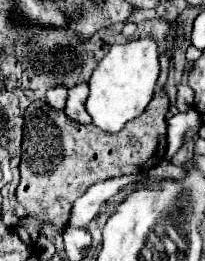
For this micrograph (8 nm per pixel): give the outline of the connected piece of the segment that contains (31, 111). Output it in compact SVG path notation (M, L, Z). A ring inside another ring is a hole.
M178 20L170 22L168 40L172 48L160 54L160 76L154 90L154 98L148 104L148 110L134 118L120 130L120 134L108 134L94 124L78 124L70 120L62 110L52 110L44 100L36 100L28 106L24 114L24 142L22 142L22 162L20 162L20 186L16 190L18 202L28 210L28 216L20 220L16 234L34 244L38 240L42 222L52 222L56 228L64 230L70 218L72 204L82 196L92 184L116 178L124 174L140 174L154 168L166 156L166 112L168 98L162 92L168 76L168 62L172 52L180 46L178 40L184 38L184 26Z

